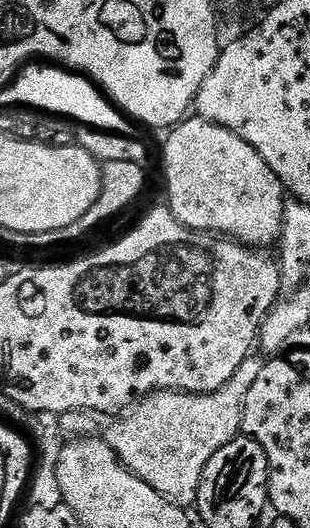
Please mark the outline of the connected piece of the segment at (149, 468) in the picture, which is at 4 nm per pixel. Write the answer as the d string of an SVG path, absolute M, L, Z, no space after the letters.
M249 356L225 387L214 393L162 391L142 397L120 419L110 420L113 422L99 433L100 440L109 444L125 466L147 483L147 487L155 487L163 499L182 507L196 506L197 488L207 463L211 463L211 455L241 433L243 403L262 364L260 356Z

